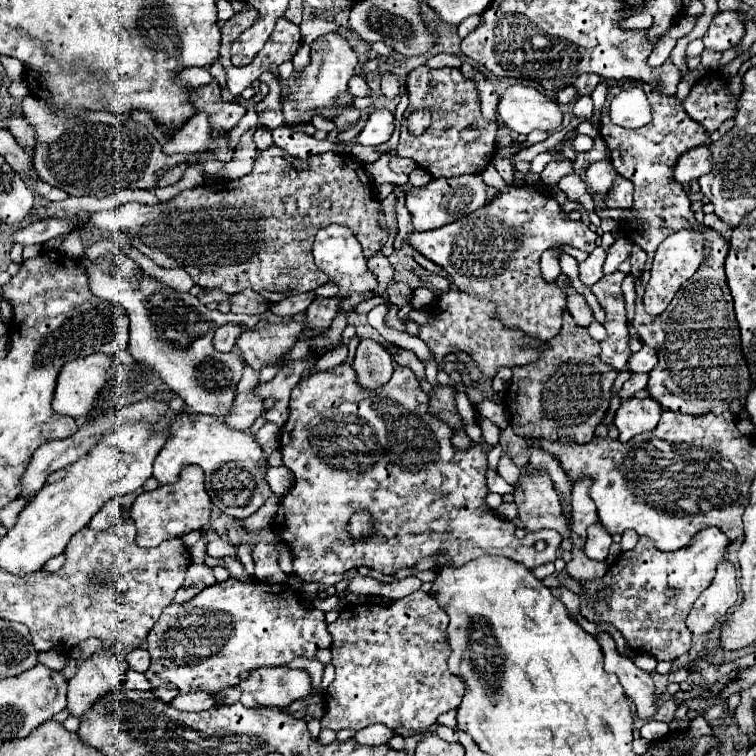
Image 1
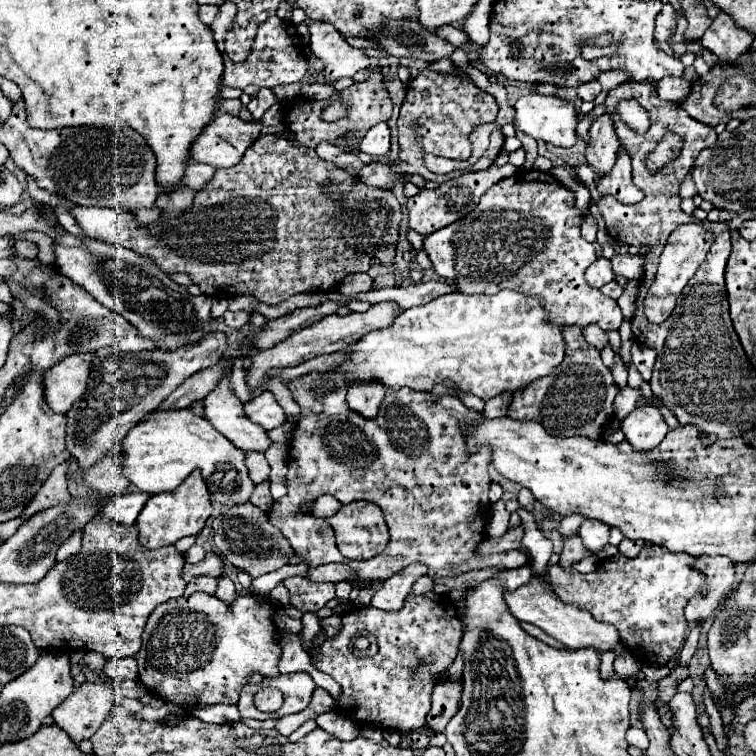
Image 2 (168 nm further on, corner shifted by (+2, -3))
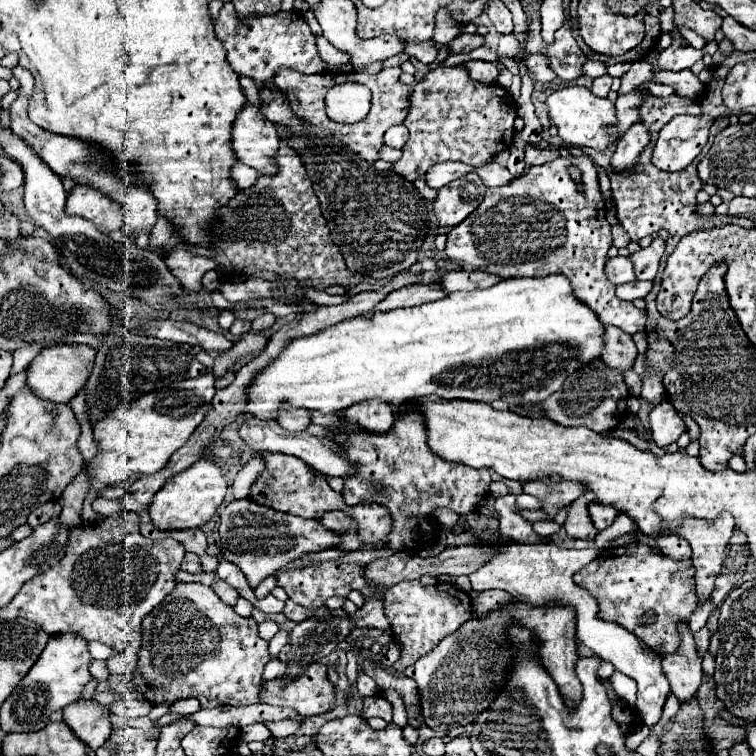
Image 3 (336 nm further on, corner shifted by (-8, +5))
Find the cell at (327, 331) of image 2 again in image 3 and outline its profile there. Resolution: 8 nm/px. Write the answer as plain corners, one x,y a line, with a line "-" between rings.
416,283
416,285
406,285
402,289
396,289
392,293
388,293
372,311
364,313
366,317
372,317
374,313
384,313
384,311
392,311
398,307
416,307
428,301
436,301
446,297
442,293
442,287
438,283

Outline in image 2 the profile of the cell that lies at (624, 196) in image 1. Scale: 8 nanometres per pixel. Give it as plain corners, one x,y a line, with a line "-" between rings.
624,149
618,151
616,165
612,167
610,173
600,177
596,187
598,187
600,195
614,195
616,199
620,199
620,203
626,203
626,205
634,205
644,199
644,193
638,187
634,187
634,183
632,183
630,157

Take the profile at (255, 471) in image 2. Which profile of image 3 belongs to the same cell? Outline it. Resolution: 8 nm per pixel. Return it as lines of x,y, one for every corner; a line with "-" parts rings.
254,453
254,455
244,463
244,467
240,469
240,473
236,475
234,485
232,485
234,499
244,499
244,497
248,497
250,487
252,487
254,481
258,479
262,467
264,467
264,463
262,463
262,457
260,457
258,453

